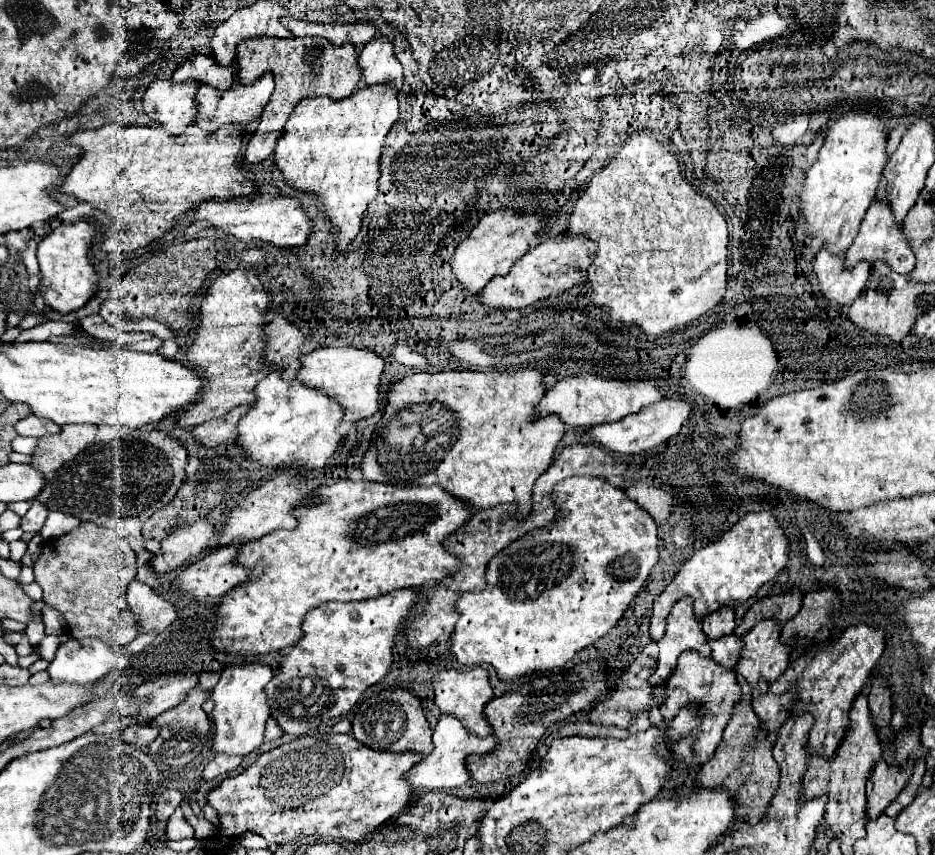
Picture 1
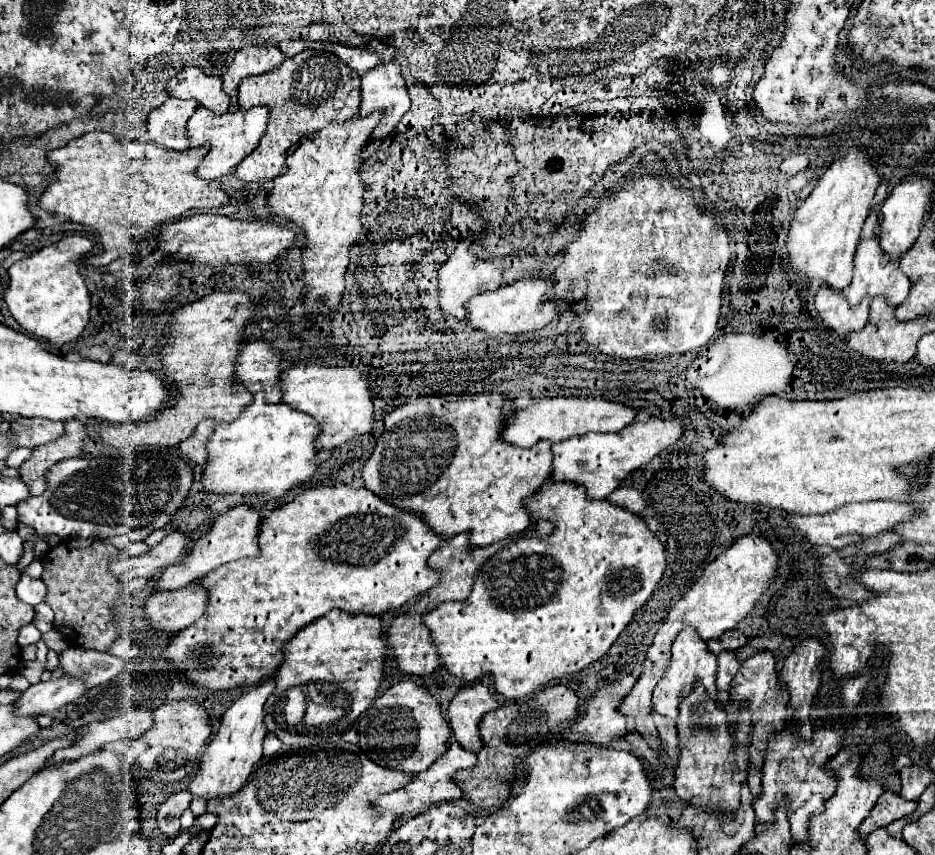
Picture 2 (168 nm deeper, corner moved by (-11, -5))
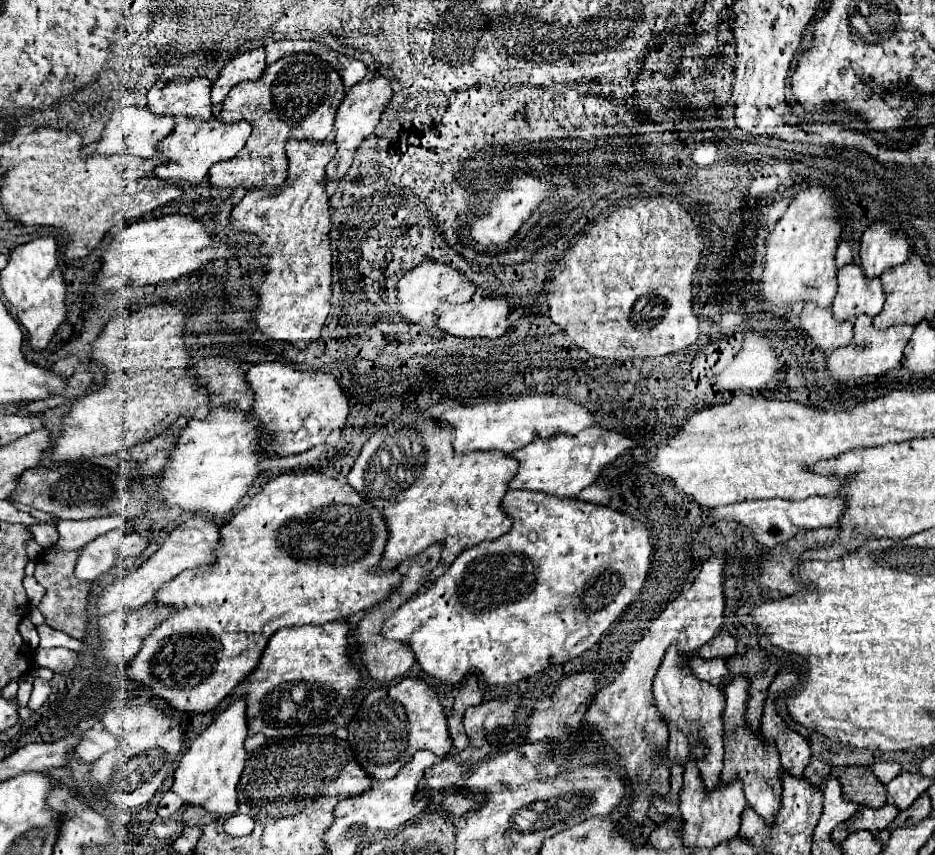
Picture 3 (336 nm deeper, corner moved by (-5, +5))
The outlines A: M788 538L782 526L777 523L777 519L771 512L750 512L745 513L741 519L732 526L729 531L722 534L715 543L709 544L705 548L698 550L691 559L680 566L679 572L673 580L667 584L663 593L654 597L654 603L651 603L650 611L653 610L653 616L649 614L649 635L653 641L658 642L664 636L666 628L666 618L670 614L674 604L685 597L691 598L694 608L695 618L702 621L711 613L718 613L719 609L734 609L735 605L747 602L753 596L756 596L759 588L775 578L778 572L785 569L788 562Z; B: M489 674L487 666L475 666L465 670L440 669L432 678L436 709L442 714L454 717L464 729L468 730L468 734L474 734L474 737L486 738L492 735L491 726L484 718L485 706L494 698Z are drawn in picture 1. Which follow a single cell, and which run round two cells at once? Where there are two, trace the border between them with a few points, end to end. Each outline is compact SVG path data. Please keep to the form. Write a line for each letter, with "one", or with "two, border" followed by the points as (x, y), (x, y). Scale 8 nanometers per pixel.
A: one
B: one

